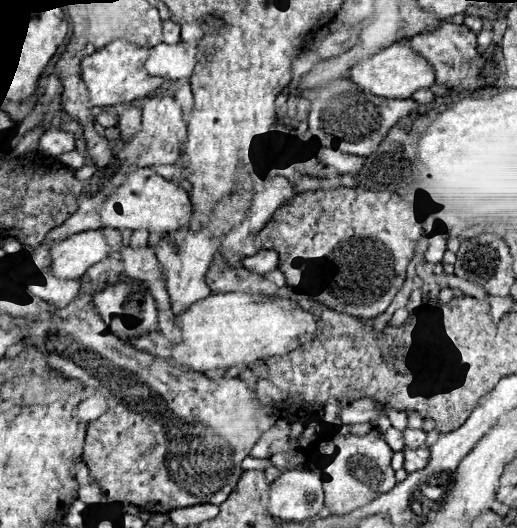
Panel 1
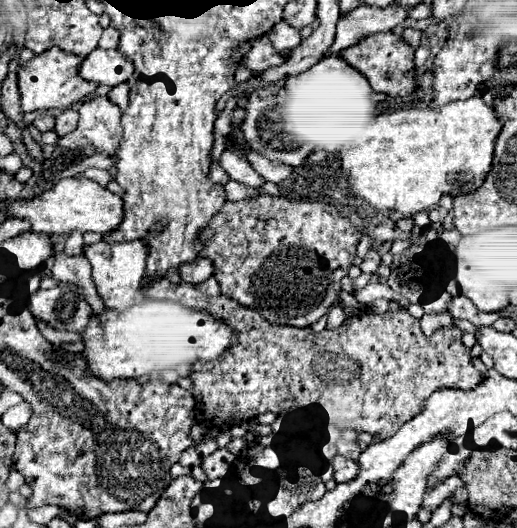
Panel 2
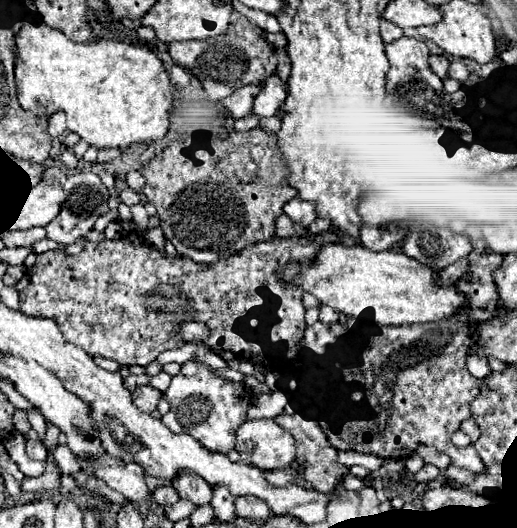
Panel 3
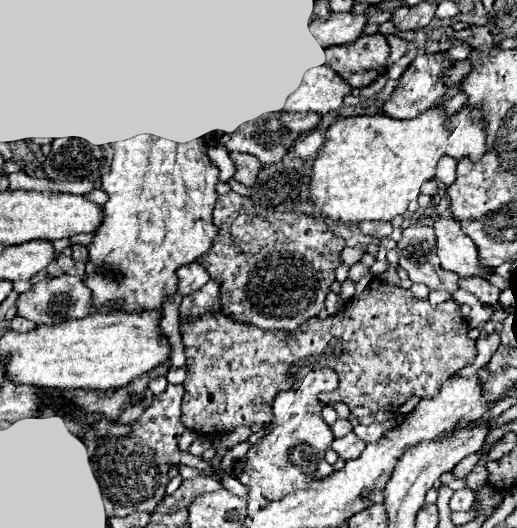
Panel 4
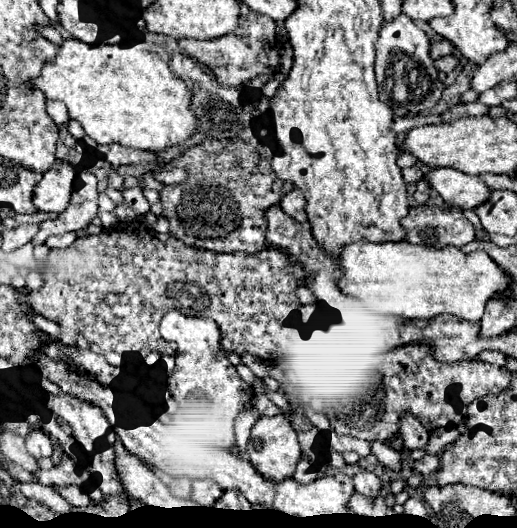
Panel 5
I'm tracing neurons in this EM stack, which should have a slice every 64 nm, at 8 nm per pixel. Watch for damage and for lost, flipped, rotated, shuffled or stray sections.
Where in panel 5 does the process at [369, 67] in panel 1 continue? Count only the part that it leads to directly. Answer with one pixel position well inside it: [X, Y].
[187, 13]

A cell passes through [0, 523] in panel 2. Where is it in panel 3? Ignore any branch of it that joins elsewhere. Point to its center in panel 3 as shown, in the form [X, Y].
[409, 388]

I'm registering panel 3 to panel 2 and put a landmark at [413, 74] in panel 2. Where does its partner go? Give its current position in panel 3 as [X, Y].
[96, 2]

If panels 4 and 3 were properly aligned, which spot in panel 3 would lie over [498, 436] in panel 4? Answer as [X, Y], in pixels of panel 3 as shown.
[0, 383]

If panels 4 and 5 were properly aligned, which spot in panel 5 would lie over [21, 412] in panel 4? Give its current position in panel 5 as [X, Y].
[467, 341]

